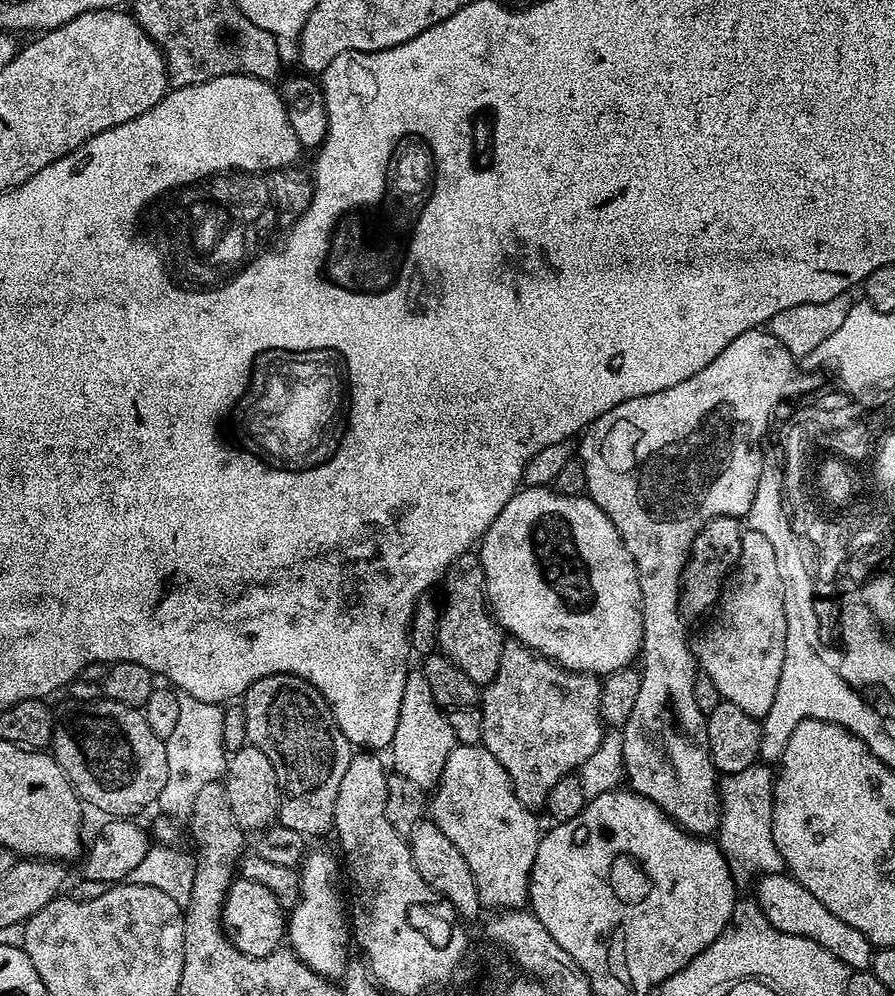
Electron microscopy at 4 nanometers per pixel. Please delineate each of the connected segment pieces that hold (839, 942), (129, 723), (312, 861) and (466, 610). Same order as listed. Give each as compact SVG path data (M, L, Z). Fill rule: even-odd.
M787 874L762 875L758 883L760 885L756 888L754 899L763 910L766 919L779 932L810 938L818 942L818 946L830 950L830 954L834 954L834 958L838 958L838 962L842 962L850 970L871 969L874 946L866 938L866 934L854 930L854 926L846 926L842 918L830 914L830 910L826 910L826 906L822 906L822 902L818 902L818 898L810 894L810 890L806 890L806 886L802 886Z
M101 698L94 702L73 703L64 713L56 716L56 725L50 745L50 755L62 766L68 775L68 781L76 789L77 796L85 805L97 808L100 812L109 812L112 818L136 818L143 808L157 803L167 780L167 762L165 741L150 730L143 711L130 706L122 706L122 702L114 702Z
M309 851L299 865L298 871L300 900L290 910L286 920L287 943L296 957L318 975L329 978L343 977L350 968L348 965L350 912L346 907L345 889L344 892L340 889L341 865L337 857L335 860L328 852Z
M469 550L448 567L442 581L442 607L438 622L438 648L466 678L478 685L492 681L498 674L498 662L506 647L506 636L496 617L488 607L488 597L484 595L484 571L480 565L479 555Z

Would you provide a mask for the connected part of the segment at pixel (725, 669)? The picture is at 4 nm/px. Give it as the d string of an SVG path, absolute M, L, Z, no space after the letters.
M751 530L744 531L742 534L742 550L738 554L738 562L735 568L732 569L732 574L728 577L724 588L720 591L720 599L717 600L708 622L709 624L704 628L704 633L697 640L695 637L694 640L694 655L699 671L706 673L714 681L714 686L718 686L718 694L721 700L734 702L734 706L746 710L746 714L751 716L757 718L767 716L770 706L774 706L774 694L778 694L778 678L782 678L782 658L786 654L786 613L783 610L782 577L778 574L778 561L775 558L773 546L770 546L770 538Z

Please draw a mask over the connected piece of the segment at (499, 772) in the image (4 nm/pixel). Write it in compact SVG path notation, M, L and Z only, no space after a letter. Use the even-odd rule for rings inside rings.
M457 743L456 747L450 750L450 758L446 758L446 766L440 775L440 783L434 789L434 795L436 797L433 800L431 797L430 800L430 818L438 826L438 830L442 830L442 834L446 834L446 838L450 838L450 842L454 842L454 846L458 846L458 851L462 853L462 858L466 858L466 866L470 866L470 870L474 874L474 882L476 883L481 905L488 910L524 908L528 904L528 883L534 866L534 854L538 854L542 827L540 828L539 822L536 821L537 813L533 809L527 808L522 802L518 802L518 794L514 794L514 786L510 782L506 770L502 770L498 758L494 758L494 754L490 754L490 750L486 750L483 743Z

